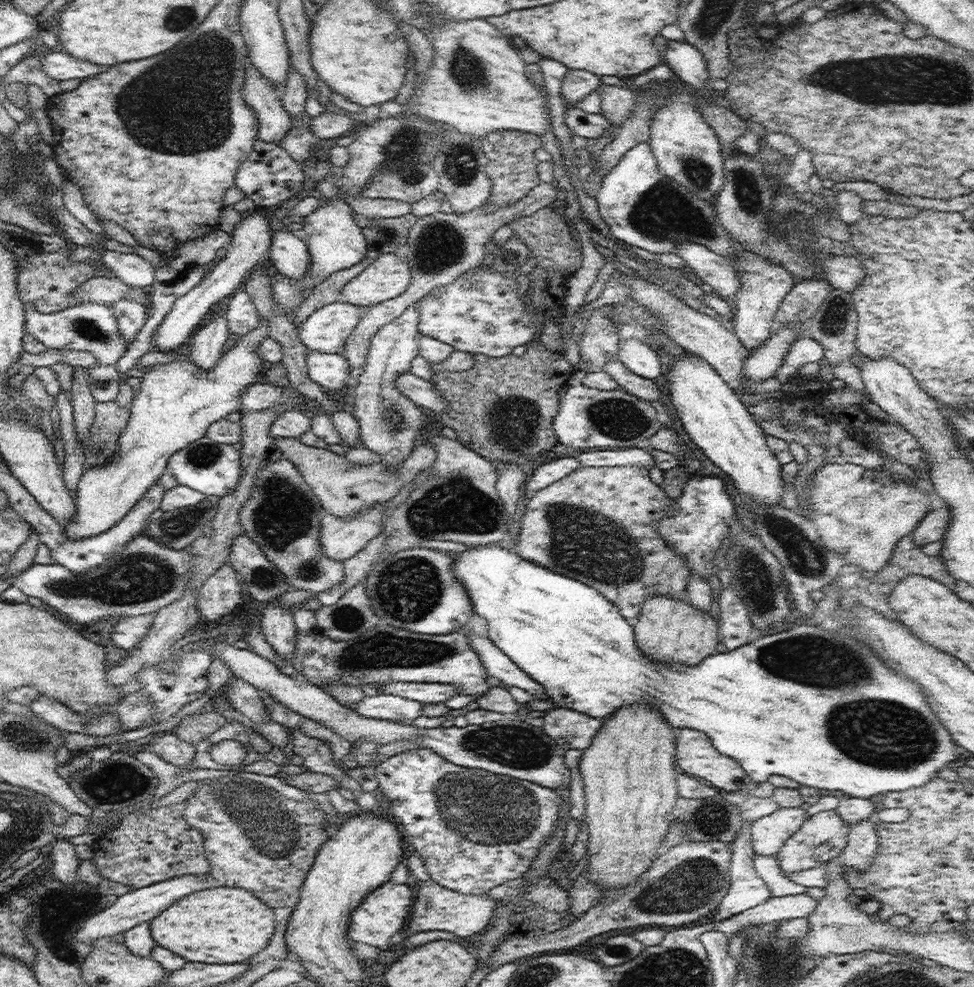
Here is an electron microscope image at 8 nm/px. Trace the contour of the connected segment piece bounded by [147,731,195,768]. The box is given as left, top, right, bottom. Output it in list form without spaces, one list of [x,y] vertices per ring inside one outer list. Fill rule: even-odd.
[[[173,732],[156,738],[147,745],[162,760],[179,767],[191,767],[194,764],[195,746],[184,742]]]

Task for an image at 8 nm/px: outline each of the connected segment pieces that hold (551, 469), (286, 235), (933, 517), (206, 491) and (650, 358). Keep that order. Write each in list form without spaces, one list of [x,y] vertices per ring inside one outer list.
[[[561,457],[553,459],[548,464],[542,464],[528,480],[523,492],[538,492],[542,488],[547,488],[550,484],[556,483],[571,474],[574,470],[581,467],[581,463],[577,458]]]
[[[293,231],[272,233],[267,261],[281,276],[293,279],[304,278],[312,262],[305,237]]]
[[[942,506],[933,512],[927,512],[921,524],[912,532],[912,542],[922,548],[927,544],[942,541],[950,527],[950,508]]]
[[[205,436],[178,450],[168,460],[167,471],[178,481],[178,485],[182,484],[198,490],[206,496],[224,498],[230,492],[234,492],[234,488],[240,482],[240,476],[242,476],[241,453],[238,447],[234,448],[232,444],[218,442]]]
[[[638,339],[621,342],[617,359],[621,360],[632,372],[649,379],[662,374],[660,357],[656,351]]]

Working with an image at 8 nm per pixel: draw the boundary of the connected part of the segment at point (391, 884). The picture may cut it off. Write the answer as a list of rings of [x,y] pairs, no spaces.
[[[392,879],[381,884],[381,886],[382,888],[378,887],[376,890],[369,892],[363,902],[352,911],[347,930],[348,937],[354,943],[361,942],[386,950],[386,948],[392,946],[392,936],[398,934],[398,932],[402,932],[402,928],[408,922],[410,906],[413,906],[412,890],[407,883],[397,884]]]

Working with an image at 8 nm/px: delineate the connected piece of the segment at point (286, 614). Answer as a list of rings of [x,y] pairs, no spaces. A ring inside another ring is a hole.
[[[277,599],[272,600],[263,610],[260,621],[268,644],[282,657],[284,663],[290,663],[298,633],[290,607],[278,604]]]

